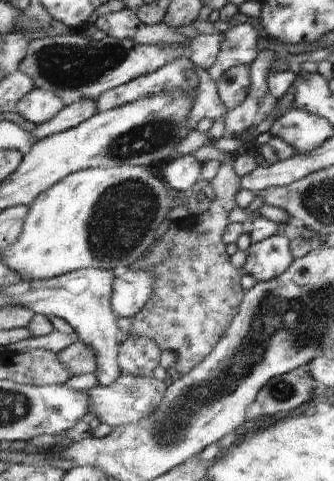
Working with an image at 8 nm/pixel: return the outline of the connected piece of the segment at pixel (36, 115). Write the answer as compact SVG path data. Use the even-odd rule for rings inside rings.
M36 88L21 98L21 102L18 104L18 113L25 120L41 125L53 120L61 110L65 110L67 107L65 100L59 94Z

